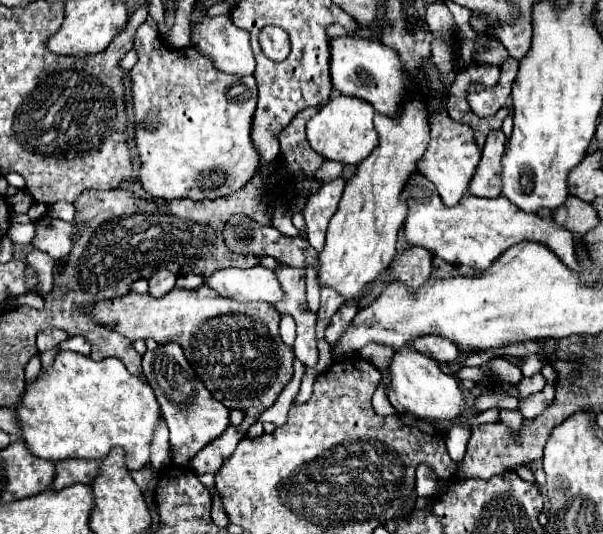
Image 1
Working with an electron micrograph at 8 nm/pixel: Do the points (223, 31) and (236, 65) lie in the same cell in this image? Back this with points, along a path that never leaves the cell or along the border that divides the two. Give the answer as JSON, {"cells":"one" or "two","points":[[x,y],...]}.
{"cells":"one","points":[[223,51],[236,61]]}

